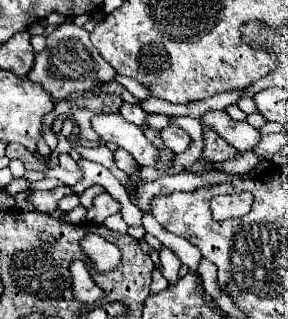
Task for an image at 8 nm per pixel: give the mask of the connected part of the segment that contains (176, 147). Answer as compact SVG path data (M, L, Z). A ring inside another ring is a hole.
M180 127L162 129L162 139L166 141L166 147L170 147L174 153L184 153L192 143L190 135Z

